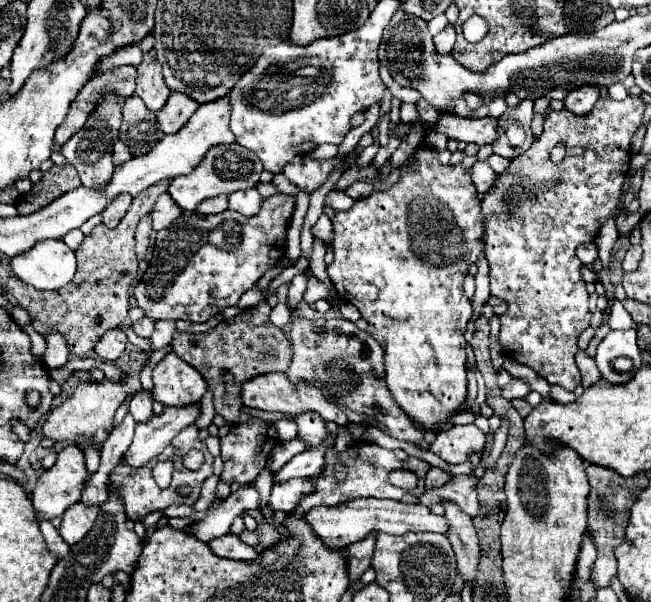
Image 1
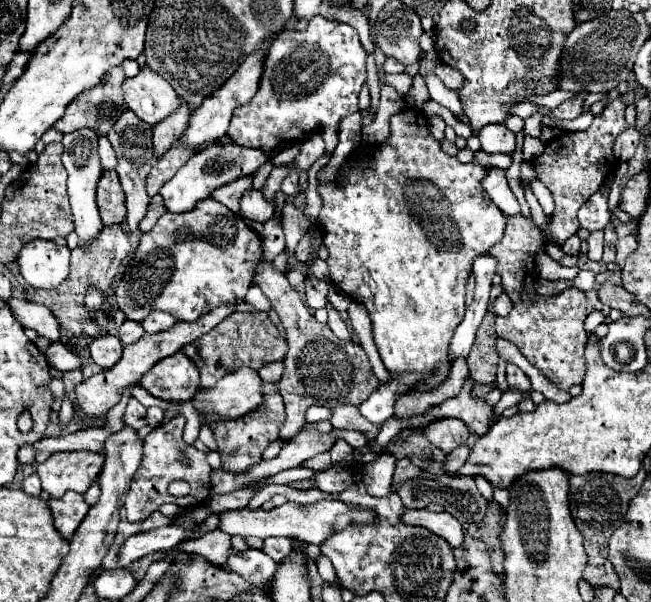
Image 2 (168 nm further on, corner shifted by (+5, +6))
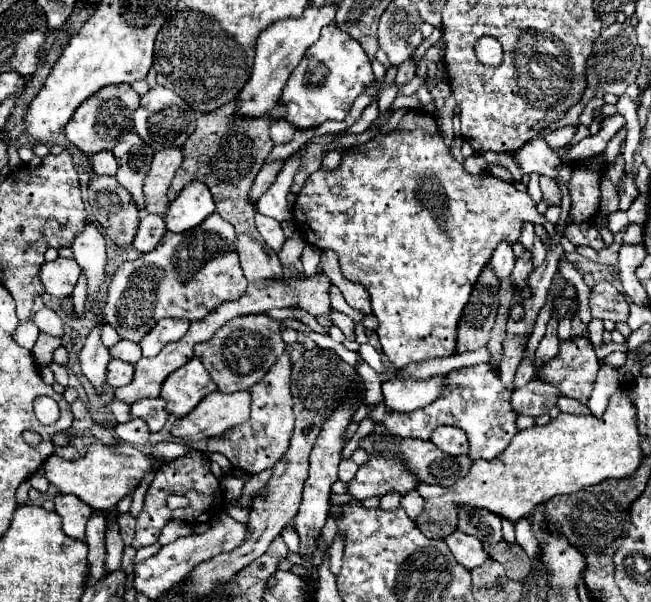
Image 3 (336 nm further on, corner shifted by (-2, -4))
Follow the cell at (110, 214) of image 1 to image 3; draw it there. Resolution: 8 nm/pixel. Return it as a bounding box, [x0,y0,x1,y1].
[88,175,140,247]

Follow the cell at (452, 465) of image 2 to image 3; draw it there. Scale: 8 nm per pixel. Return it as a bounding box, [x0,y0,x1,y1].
[352,363,518,461]

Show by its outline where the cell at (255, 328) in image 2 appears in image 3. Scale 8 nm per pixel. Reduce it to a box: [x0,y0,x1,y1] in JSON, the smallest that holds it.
[194,313,286,393]

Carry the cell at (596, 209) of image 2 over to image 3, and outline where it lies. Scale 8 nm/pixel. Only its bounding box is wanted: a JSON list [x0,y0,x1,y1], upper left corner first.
[566,223,604,251]

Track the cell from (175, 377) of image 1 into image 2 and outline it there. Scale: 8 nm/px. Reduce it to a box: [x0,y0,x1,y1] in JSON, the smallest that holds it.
[141,351,199,401]

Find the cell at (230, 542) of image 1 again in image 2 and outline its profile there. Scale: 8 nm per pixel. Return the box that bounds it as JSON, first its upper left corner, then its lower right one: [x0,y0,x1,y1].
[227,549,277,585]

